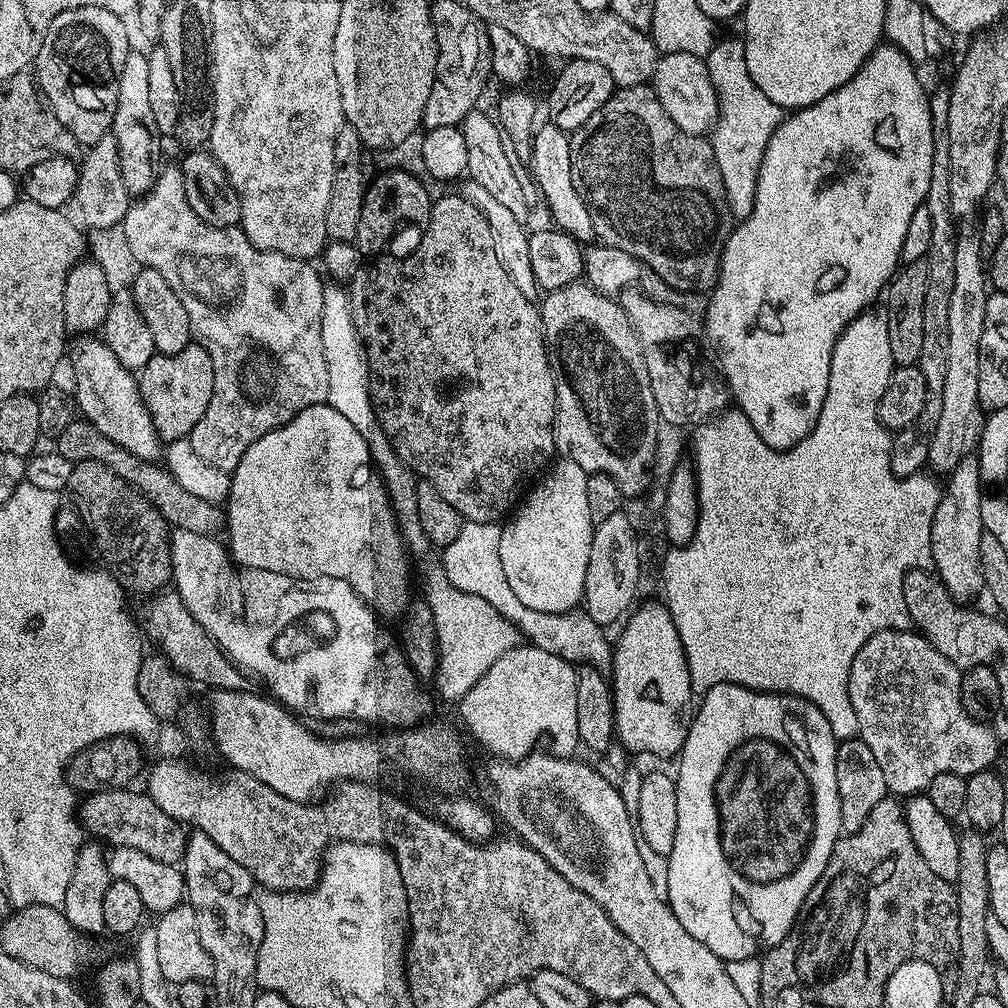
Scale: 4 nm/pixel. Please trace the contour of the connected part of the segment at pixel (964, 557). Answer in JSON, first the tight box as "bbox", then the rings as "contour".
{"bbox":[930,455,984,605],"contour":[[[966,455],[962,458],[962,462],[958,462],[958,466],[954,466],[952,472],[947,473],[946,483],[940,493],[940,501],[934,510],[934,518],[930,526],[930,550],[932,551],[935,575],[944,583],[946,590],[956,599],[957,604],[967,605],[972,602],[976,595],[981,595],[984,592],[982,566],[978,554],[978,546],[984,533],[984,523],[982,522],[983,493],[984,490],[980,483],[979,455]]]}

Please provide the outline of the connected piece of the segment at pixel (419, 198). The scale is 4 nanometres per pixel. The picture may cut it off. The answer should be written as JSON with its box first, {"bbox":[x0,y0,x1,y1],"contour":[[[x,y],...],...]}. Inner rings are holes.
{"bbox":[354,172,433,258],"contour":[[[384,172],[381,176],[379,173],[366,190],[366,198],[362,202],[358,234],[354,241],[356,249],[368,258],[383,253],[388,247],[388,240],[401,225],[423,226],[428,223],[433,199],[433,193],[428,193],[427,186],[408,172]]]}

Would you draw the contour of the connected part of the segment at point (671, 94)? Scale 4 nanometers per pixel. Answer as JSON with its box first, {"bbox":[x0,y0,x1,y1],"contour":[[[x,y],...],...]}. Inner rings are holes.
{"bbox":[650,54,720,136],"contour":[[[663,54],[657,59],[656,69],[650,81],[650,87],[662,102],[662,110],[686,130],[686,134],[704,136],[711,133],[720,112],[716,88],[708,77],[708,65],[694,54]]]}

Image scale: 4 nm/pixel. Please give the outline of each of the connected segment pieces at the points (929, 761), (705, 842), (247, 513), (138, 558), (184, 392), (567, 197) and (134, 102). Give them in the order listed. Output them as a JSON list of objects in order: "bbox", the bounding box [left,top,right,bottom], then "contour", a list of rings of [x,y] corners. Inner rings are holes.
[{"bbox":[848,628,1000,798],"contour":[[[887,628],[881,632],[876,632],[864,643],[862,650],[858,650],[858,654],[854,654],[854,662],[850,666],[848,689],[850,690],[850,706],[854,706],[854,714],[856,715],[858,736],[859,739],[866,742],[866,746],[870,746],[878,766],[882,766],[882,778],[886,778],[886,786],[893,797],[907,798],[923,793],[930,786],[930,782],[934,782],[934,778],[938,778],[938,774],[958,774],[967,778],[974,775],[975,772],[991,769],[995,765],[992,763],[995,762],[996,755],[1000,752],[1000,744],[996,741],[995,734],[988,729],[987,723],[978,721],[973,716],[966,714],[960,697],[960,673],[961,669],[954,667],[925,636],[920,635],[915,630]]]},{"bbox":[667,684,842,961],"contour":[[[719,684],[703,693],[704,700],[695,709],[688,726],[688,737],[678,757],[680,769],[674,772],[678,790],[678,834],[674,834],[674,850],[667,856],[669,892],[667,902],[672,913],[682,922],[682,927],[718,954],[722,961],[750,960],[773,948],[792,929],[792,923],[800,913],[806,894],[818,882],[836,841],[842,835],[840,826],[840,803],[838,802],[838,774],[836,773],[836,745],[838,743],[826,714],[818,710],[806,698],[791,696],[785,692],[755,692],[737,684]]]},{"bbox":[226,404,412,617],"contour":[[[315,404],[306,410],[299,412],[290,422],[286,422],[280,428],[270,430],[270,434],[262,434],[258,442],[254,442],[242,454],[238,466],[232,469],[228,482],[228,499],[226,501],[226,547],[235,563],[244,570],[259,570],[264,574],[275,574],[274,572],[285,572],[288,576],[312,576],[317,572],[317,577],[332,577],[334,579],[345,579],[346,582],[357,592],[357,594],[375,609],[381,617],[397,616],[403,617],[407,611],[410,597],[408,592],[412,586],[412,568],[408,565],[410,553],[400,536],[400,528],[396,524],[396,516],[392,512],[392,503],[388,501],[388,491],[372,466],[370,450],[366,450],[366,442],[354,430],[354,425],[342,418],[338,410],[334,410],[327,404]]]},{"bbox":[66,460,171,594],"contour":[[[85,460],[73,463],[66,492],[72,495],[76,512],[104,559],[103,567],[111,572],[121,588],[129,593],[156,594],[165,587],[164,583],[171,581],[170,525],[141,492],[118,478],[114,470]]]},{"bbox":[138,342,214,441],"contour":[[[189,342],[185,348],[178,350],[178,354],[157,354],[146,362],[144,368],[139,369],[138,383],[140,397],[154,422],[154,430],[161,441],[183,440],[191,437],[194,426],[206,414],[206,406],[210,406],[210,394],[214,394],[214,362],[210,362],[210,354],[206,354],[203,346]]]},{"bbox":[530,122,596,242],"contour":[[[551,122],[541,123],[532,133],[532,151],[530,153],[530,171],[538,190],[542,190],[546,206],[550,206],[551,223],[557,229],[574,237],[579,242],[596,240],[594,222],[590,210],[574,187],[574,174],[570,170],[570,136]]]},{"bbox":[110,51,158,198],"contour":[[[129,51],[122,74],[118,74],[118,106],[110,135],[118,146],[118,166],[122,168],[122,182],[126,184],[129,197],[139,198],[154,186],[158,163],[156,164],[156,139],[154,113],[150,107],[148,57],[136,51]]]}]

